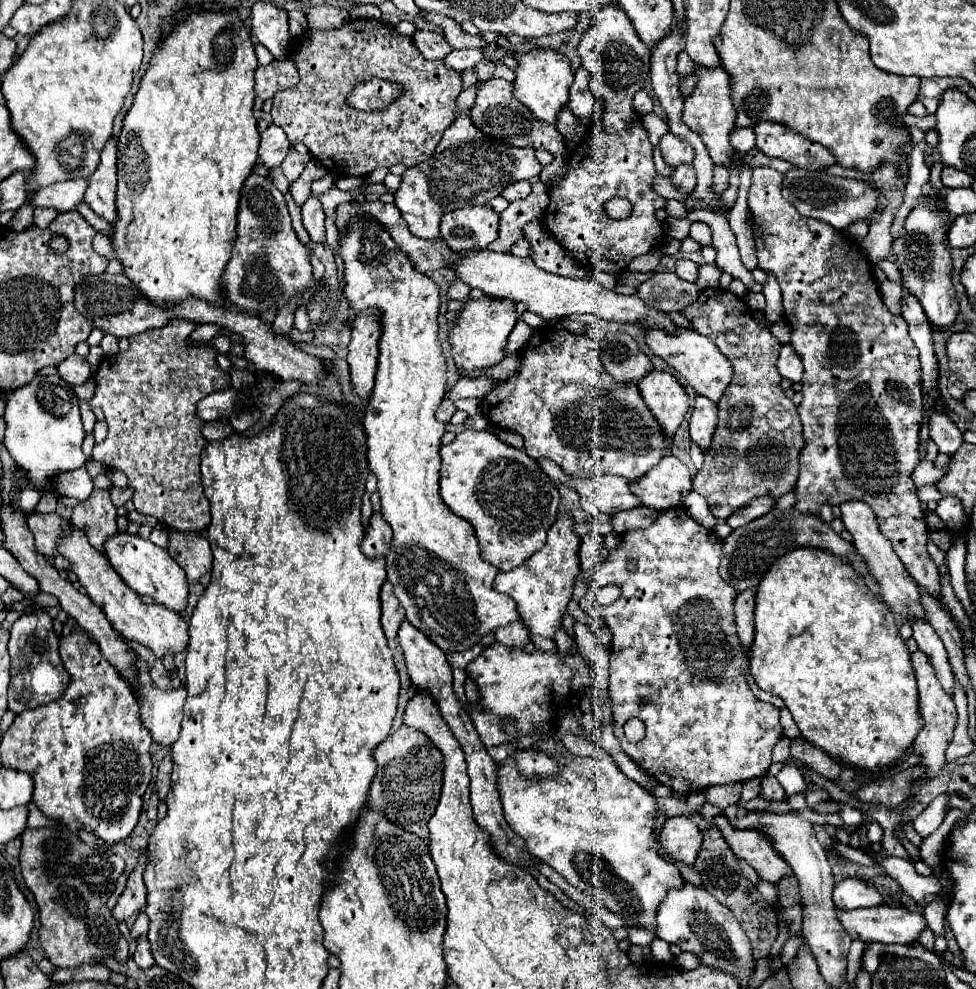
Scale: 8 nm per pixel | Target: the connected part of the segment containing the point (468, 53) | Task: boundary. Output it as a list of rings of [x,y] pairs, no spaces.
[[[454,49],[446,59],[444,63],[448,65],[448,69],[456,69],[456,71],[466,71],[466,69],[472,69],[476,67],[476,61],[482,59],[482,49]]]

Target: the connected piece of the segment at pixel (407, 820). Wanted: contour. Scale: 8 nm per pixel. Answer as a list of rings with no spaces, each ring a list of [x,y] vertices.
[[[402,725],[400,729],[390,733],[386,741],[376,745],[372,757],[378,765],[378,771],[370,785],[370,807],[380,809],[392,823],[400,825],[402,829],[408,829],[426,839],[428,819],[436,811],[442,789],[442,753],[422,731]]]

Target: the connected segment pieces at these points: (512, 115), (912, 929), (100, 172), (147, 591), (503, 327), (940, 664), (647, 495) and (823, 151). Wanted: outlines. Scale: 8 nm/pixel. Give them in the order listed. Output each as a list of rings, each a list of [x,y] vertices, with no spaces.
[[[488,79],[480,85],[476,103],[470,111],[472,121],[482,129],[482,133],[488,133],[494,139],[508,141],[516,147],[532,147],[532,149],[546,149],[552,151],[554,157],[560,157],[566,153],[566,147],[560,147],[560,133],[554,129],[554,125],[548,125],[544,121],[538,121],[532,117],[532,113],[512,95],[512,83],[504,79]]]
[[[876,905],[856,911],[838,911],[840,923],[844,925],[846,933],[852,939],[862,939],[864,943],[900,943],[900,945],[912,945],[918,941],[920,933],[928,927],[922,911],[908,911],[906,907],[890,907],[890,905]]]
[[[110,137],[108,145],[102,151],[102,161],[96,171],[88,179],[88,189],[84,193],[84,201],[88,207],[104,217],[110,223],[118,221],[116,211],[116,141],[118,137]]]
[[[118,533],[108,541],[106,545],[106,557],[112,565],[112,569],[126,581],[126,585],[138,593],[138,595],[150,595],[158,605],[164,605],[172,609],[174,613],[182,613],[188,605],[188,581],[184,569],[168,557],[168,551],[164,547],[154,545],[148,539],[142,539],[138,535]]]
[[[482,297],[482,299],[468,299],[454,319],[450,327],[450,345],[452,357],[458,367],[462,369],[486,369],[504,359],[504,347],[508,343],[508,335],[518,321],[516,303],[512,299],[498,299],[498,297]]]
[[[912,621],[912,629],[914,629],[914,639],[918,643],[918,649],[928,655],[928,661],[932,663],[942,689],[948,695],[954,695],[954,675],[952,675],[952,667],[948,665],[946,649],[940,637],[936,637],[936,631],[932,629],[932,625],[922,621]]]
[[[666,455],[660,465],[646,473],[632,489],[636,489],[636,495],[646,507],[666,511],[682,505],[684,497],[692,491],[692,475],[680,459]]]
[[[762,121],[754,127],[754,133],[756,147],[768,157],[790,161],[794,167],[808,171],[822,171],[836,165],[836,157],[828,147],[802,137],[782,123]]]

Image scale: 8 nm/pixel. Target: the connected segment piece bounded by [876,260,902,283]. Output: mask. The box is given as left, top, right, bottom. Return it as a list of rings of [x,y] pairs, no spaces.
[[[881,261],[878,262],[876,265],[885,272],[890,280],[898,281],[901,283],[902,278],[900,275],[900,270],[894,261]]]

